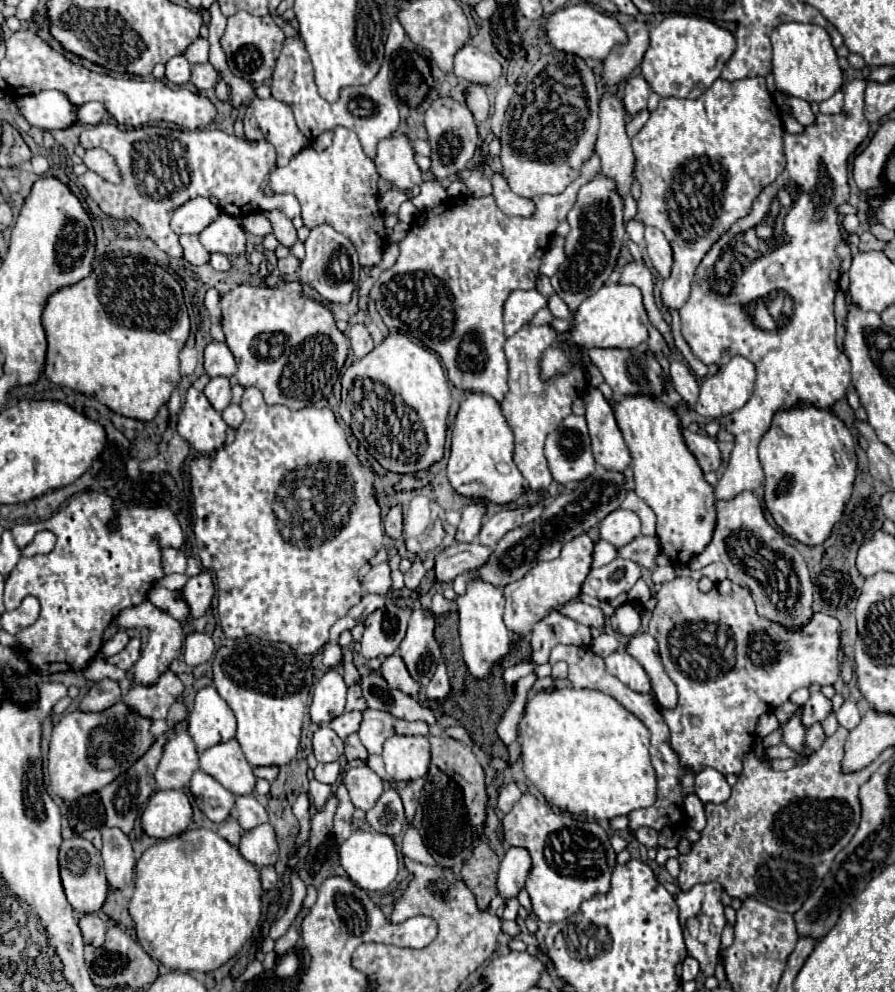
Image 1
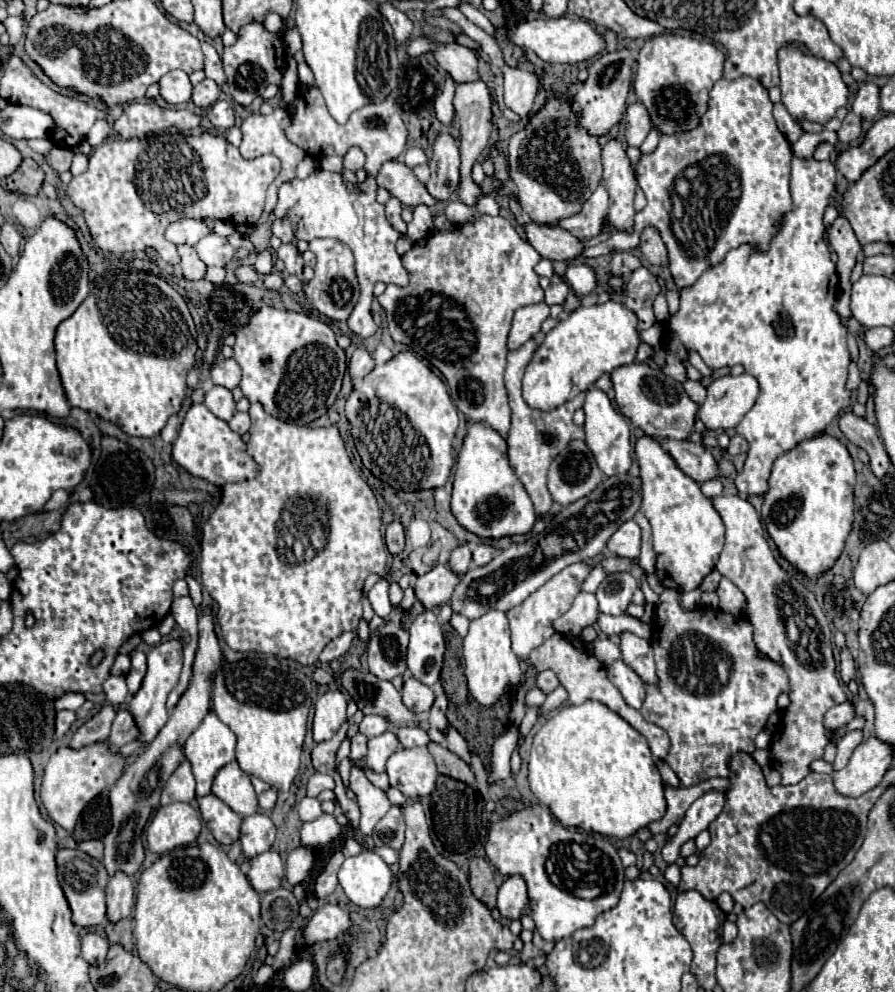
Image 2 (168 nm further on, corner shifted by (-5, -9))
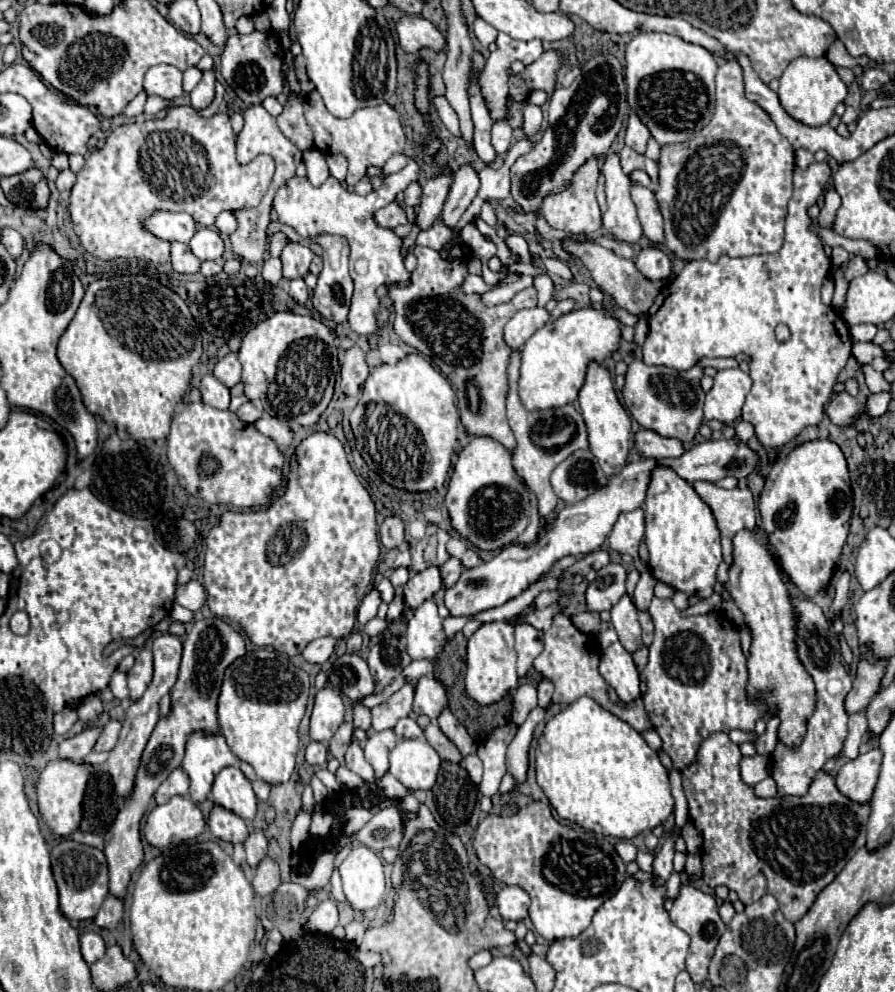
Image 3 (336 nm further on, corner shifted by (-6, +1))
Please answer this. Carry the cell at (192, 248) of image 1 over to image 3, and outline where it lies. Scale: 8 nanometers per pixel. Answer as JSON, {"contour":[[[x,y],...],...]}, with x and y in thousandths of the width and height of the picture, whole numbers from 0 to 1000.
{"contour":[[[193,244],[191,246],[191,268],[196,274],[202,276],[218,276],[225,270],[225,262],[213,256],[211,246],[207,244]]]}

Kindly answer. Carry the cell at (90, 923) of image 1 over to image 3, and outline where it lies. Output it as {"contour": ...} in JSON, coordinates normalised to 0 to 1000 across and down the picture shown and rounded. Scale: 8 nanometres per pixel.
{"contour":[[[95,940],[91,944],[91,962],[97,972],[108,970],[117,962],[117,950],[111,940]]]}

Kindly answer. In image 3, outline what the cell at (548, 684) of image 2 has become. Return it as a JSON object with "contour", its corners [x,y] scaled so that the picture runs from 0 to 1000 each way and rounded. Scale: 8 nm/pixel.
{"contour":[[[607,683],[600,692],[602,696],[602,712],[611,714],[616,710],[616,702],[618,702],[618,688],[613,683]]]}

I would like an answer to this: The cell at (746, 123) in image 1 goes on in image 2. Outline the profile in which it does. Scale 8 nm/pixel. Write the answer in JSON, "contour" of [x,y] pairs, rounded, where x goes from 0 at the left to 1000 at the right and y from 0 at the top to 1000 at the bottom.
{"contour":[[[827,77],[822,81],[804,79],[793,91],[793,111],[787,115],[782,127],[766,135],[737,137],[737,145],[728,155],[722,155],[711,165],[713,188],[722,196],[722,210],[711,216],[708,234],[688,234],[677,244],[655,250],[650,260],[664,260],[682,256],[684,250],[704,252],[715,246],[715,234],[722,228],[733,228],[746,250],[749,274],[758,290],[775,286],[784,274],[804,266],[809,256],[829,246],[845,248],[847,254],[860,250],[860,242],[867,238],[867,224],[885,210],[883,200],[883,163],[885,149],[883,143],[872,135],[865,117],[858,91],[838,77]]]}

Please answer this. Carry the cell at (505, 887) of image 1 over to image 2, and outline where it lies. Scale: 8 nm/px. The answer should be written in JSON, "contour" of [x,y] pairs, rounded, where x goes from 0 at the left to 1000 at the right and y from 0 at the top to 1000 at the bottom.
{"contour":[[[570,883],[556,897],[556,913],[559,921],[568,927],[581,927],[590,919],[590,901],[588,889],[581,883]]]}

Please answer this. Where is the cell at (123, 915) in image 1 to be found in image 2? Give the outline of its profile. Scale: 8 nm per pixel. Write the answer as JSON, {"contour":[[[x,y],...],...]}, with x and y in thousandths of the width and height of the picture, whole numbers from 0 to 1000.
{"contour":[[[141,925],[132,931],[118,931],[118,944],[123,952],[136,952],[143,960],[150,958],[150,946],[147,946],[147,929]]]}

